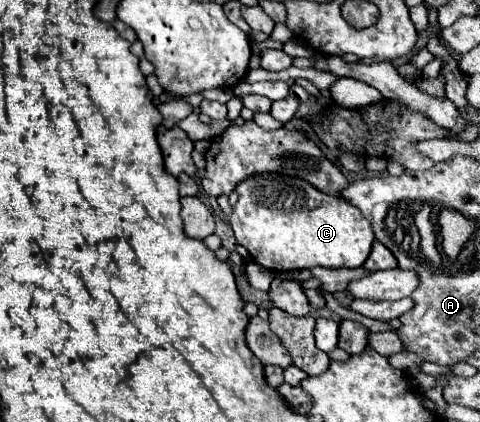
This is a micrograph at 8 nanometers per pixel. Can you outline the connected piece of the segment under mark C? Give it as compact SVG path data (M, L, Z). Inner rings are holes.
M259 173L241 181L235 187L235 193L239 195L239 201L233 205L229 223L235 231L237 243L249 251L253 261L257 261L269 271L287 273L313 267L337 269L339 265L347 265L353 269L361 267L371 253L371 243L375 241L375 233L371 231L371 223L367 223L361 211L343 197L331 197L299 177L289 177L281 173Z

